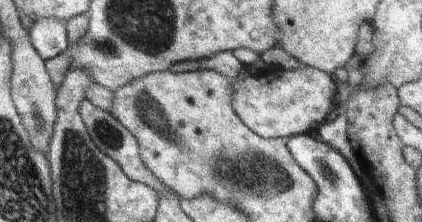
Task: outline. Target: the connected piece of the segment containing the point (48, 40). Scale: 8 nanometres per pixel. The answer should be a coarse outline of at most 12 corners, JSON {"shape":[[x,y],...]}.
{"shape":[[40,17],[28,29],[42,59],[68,47],[66,20]]}

